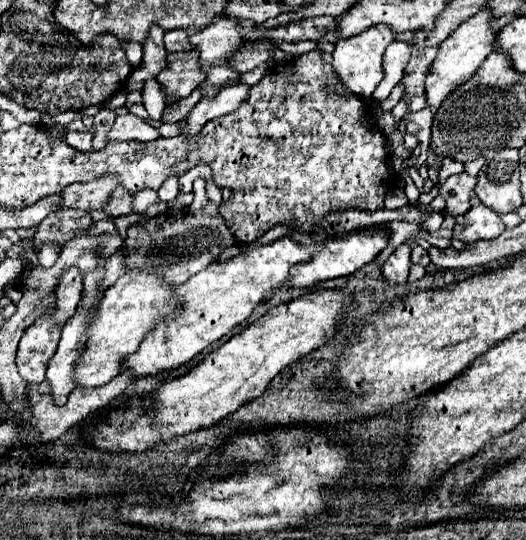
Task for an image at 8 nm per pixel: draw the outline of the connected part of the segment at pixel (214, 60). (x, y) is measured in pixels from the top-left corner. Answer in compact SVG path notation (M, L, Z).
M217 20L213 26L189 36L189 42L195 50L199 50L199 64L203 68L207 66L219 66L227 62L241 46L241 34L237 32L237 26L243 24L245 28L251 28L253 22L239 22L239 20Z

